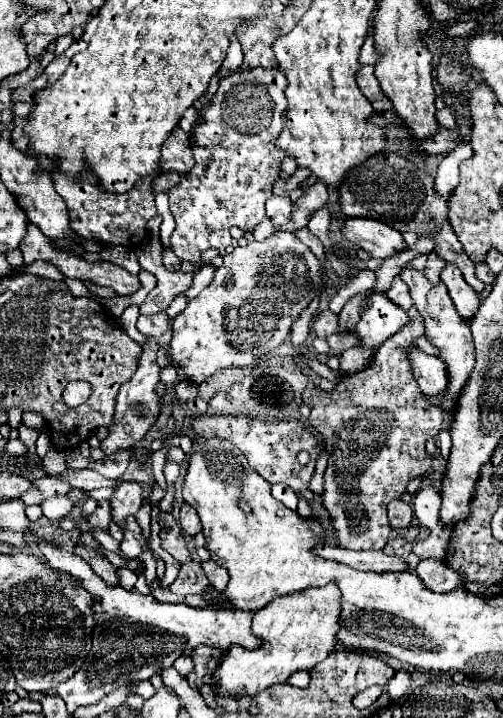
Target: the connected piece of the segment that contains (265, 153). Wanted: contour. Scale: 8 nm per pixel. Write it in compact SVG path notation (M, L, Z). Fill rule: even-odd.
M246 69L236 71L220 81L218 91L201 112L196 131L193 131L193 156L196 165L182 175L180 183L168 191L170 211L176 219L176 229L172 233L172 251L182 259L196 263L206 249L224 251L232 237L230 229L240 227L242 231L254 231L254 227L264 219L264 203L272 197L272 185L280 179L280 165L284 153L278 149L276 139L282 131L284 109L286 109L286 75L280 69Z

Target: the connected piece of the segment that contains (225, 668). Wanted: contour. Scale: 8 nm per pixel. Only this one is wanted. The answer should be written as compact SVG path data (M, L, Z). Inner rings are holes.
M336 583L278 597L264 609L256 611L252 627L254 633L262 637L262 647L254 651L232 647L214 673L214 677L220 681L214 695L238 699L246 693L248 697L254 697L258 691L274 683L288 681L294 671L308 671L316 663L324 661L338 643L336 635L340 631L340 611L340 589Z

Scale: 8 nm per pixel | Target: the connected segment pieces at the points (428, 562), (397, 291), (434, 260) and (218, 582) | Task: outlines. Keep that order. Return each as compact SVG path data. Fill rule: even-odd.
M422 559L416 567L416 575L430 591L436 593L448 593L450 589L456 589L460 585L460 575L454 575L454 571L450 571L444 561L436 559Z
M400 277L394 279L394 283L392 283L392 287L388 289L386 297L388 297L392 303L396 303L398 307L402 307L404 311L408 311L408 309L412 307L412 299L410 299L408 287L406 287L406 283L402 283Z
M436 253L428 255L428 263L424 267L424 275L426 279L430 279L430 283L440 283L440 271L442 267L446 267L446 261L442 257L438 257Z
M208 559L208 561L202 563L202 569L204 569L204 573L206 573L206 577L208 577L208 581L210 581L210 585L214 589L218 589L218 591L226 589L226 585L228 585L228 571L222 565L218 565L212 559Z

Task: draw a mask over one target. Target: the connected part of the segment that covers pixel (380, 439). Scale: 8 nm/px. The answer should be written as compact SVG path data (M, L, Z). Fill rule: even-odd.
M412 307L408 311L408 323L372 357L370 367L346 375L340 379L340 383L334 387L334 391L326 393L320 387L304 389L302 401L310 405L312 413L308 417L310 429L320 435L320 439L326 441L328 449L328 467L324 473L324 507L328 511L330 523L334 527L334 539L338 547L342 549L354 549L354 551L368 551L368 549L382 549L388 543L390 537L390 523L386 515L386 507L392 499L400 499L406 491L408 481L414 477L424 475L430 465L432 457L426 453L424 443L430 437L436 437L438 431L444 427L444 409L440 405L432 405L422 391L418 391L416 379L412 375L412 365L408 359L408 347L418 341L418 337L424 337L424 325L422 315Z

